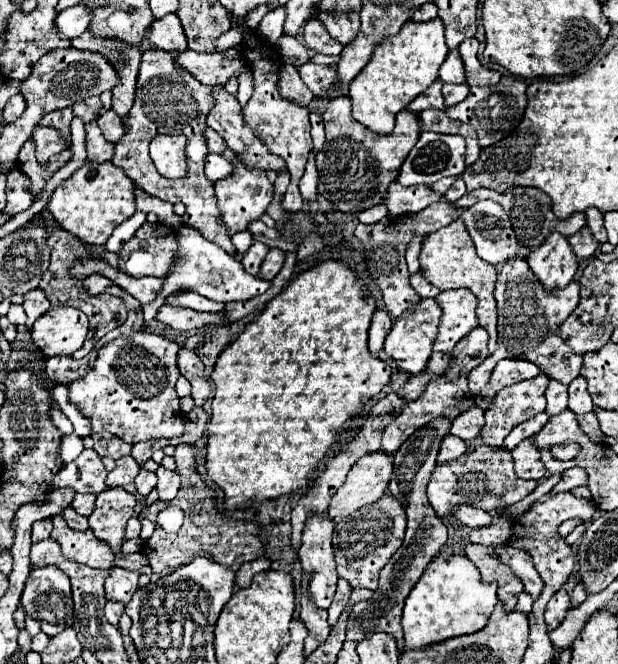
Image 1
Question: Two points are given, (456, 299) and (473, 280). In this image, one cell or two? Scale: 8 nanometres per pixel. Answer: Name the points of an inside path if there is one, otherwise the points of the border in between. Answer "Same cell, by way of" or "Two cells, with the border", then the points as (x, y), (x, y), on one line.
Two cells, with the border (441, 291), (458, 288), (467, 288), (468, 290), (471, 290), (478, 301), (477, 317), (479, 325)

